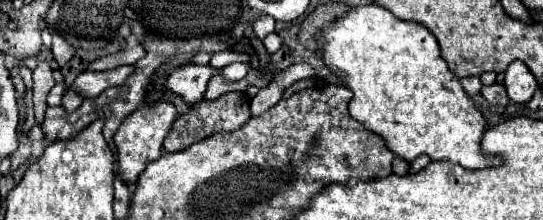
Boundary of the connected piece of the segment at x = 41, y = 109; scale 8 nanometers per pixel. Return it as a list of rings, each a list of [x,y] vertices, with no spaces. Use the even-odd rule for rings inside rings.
[[[39,61],[39,65],[33,71],[33,107],[35,107],[35,121],[43,123],[45,109],[47,109],[47,95],[51,87],[55,85],[53,71],[45,61]]]

